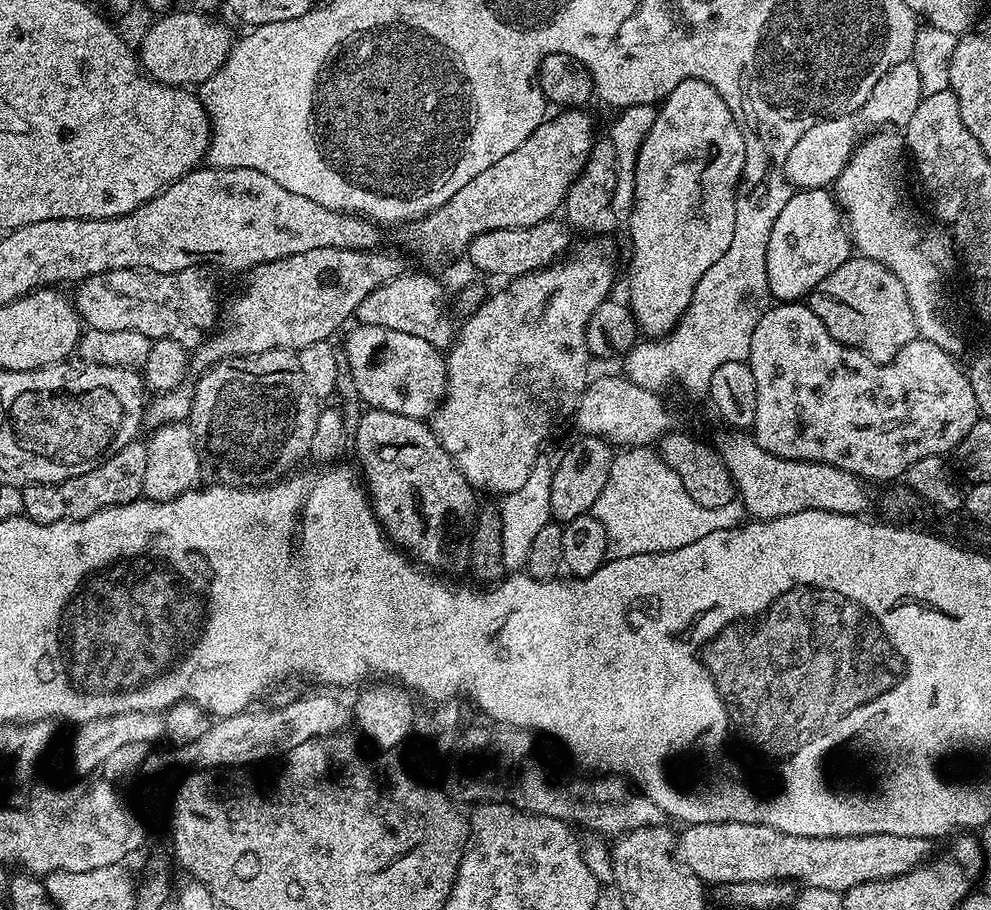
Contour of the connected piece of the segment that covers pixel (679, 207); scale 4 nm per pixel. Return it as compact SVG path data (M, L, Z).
M683 80L674 86L668 99L659 105L654 126L650 126L650 134L646 134L646 142L642 142L642 150L638 154L636 163L636 197L632 203L632 215L626 221L628 232L632 235L632 269L628 272L628 298L626 304L631 309L636 321L637 329L644 332L648 338L663 338L675 329L676 325L684 318L684 311L690 306L694 290L698 282L702 282L702 274L726 254L730 246L730 238L734 238L734 206L736 205L736 190L740 186L740 176L744 173L746 162L746 142L742 138L742 130L726 102L718 94L714 86L701 80Z

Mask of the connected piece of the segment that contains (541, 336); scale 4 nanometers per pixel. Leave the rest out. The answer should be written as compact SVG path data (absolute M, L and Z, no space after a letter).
M592 240L589 244L584 244L576 253L565 255L563 259L555 264L548 265L538 272L527 272L525 276L517 276L509 279L508 284L501 292L496 292L492 297L485 299L480 307L471 313L472 316L464 325L459 325L458 335L454 343L446 352L446 369L448 376L448 385L444 387L444 403L436 409L435 416L431 417L430 427L436 433L438 442L450 454L450 458L458 466L458 470L466 477L473 489L481 490L485 488L488 492L496 492L498 496L505 496L519 490L526 482L530 470L536 465L537 460L541 459L542 452L540 447L544 444L544 439L552 432L552 427L559 420L564 420L573 415L582 398L585 388L590 383L588 376L588 362L590 355L587 346L584 344L584 331L587 323L590 322L591 315L598 306L601 306L604 300L613 295L612 283L615 282L616 264L612 261L612 255L616 248L608 240Z

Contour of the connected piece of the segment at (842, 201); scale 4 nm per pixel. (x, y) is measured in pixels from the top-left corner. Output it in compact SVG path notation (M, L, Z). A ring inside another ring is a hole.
M876 130L871 134L865 135L856 145L856 148L852 152L852 156L848 160L848 164L842 169L841 174L837 177L834 183L834 199L837 204L840 205L841 209L846 213L846 227L848 235L852 242L852 247L859 255L870 258L871 260L878 261L882 266L886 266L900 281L902 286L906 286L906 298L910 298L910 310L914 310L914 322L916 323L917 333L923 339L934 342L938 346L942 346L950 353L959 353L960 340L956 337L954 329L948 325L948 320L944 317L944 275L948 272L948 267L952 264L952 256L954 260L954 245L952 237L948 235L947 231L939 223L931 222L932 224L924 225L924 216L920 212L916 212L914 205L908 201L908 192L904 189L904 156L906 160L906 144L903 139L900 140L895 136L897 134L892 130Z

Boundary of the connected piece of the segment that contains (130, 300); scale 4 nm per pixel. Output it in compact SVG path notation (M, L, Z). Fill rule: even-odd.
M203 267L177 272L142 272L139 268L127 268L94 274L75 285L76 313L94 330L137 331L152 342L173 339L190 350L190 326L204 326L211 333L222 312L216 284L204 272L207 271Z

